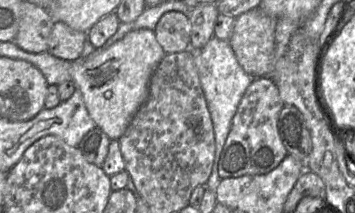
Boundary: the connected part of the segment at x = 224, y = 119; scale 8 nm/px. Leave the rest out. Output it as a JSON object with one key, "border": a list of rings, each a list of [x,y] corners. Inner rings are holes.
{"border":[[[213,36],[202,49],[193,51],[194,62],[211,116],[215,137],[214,162],[210,177],[205,185],[205,189],[216,192],[221,181],[221,178],[218,175],[218,165],[221,153],[231,130],[233,117],[237,112],[245,91],[252,83],[252,77],[248,75],[238,63],[229,41]]]}

